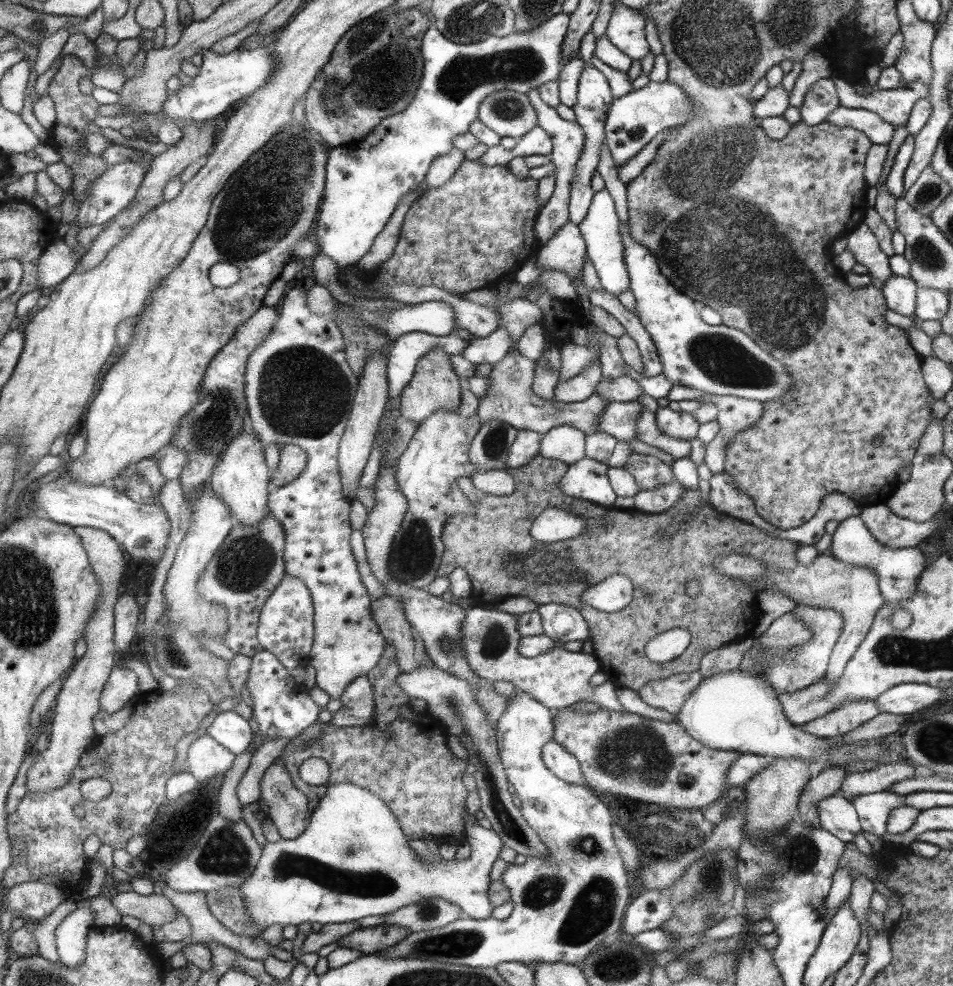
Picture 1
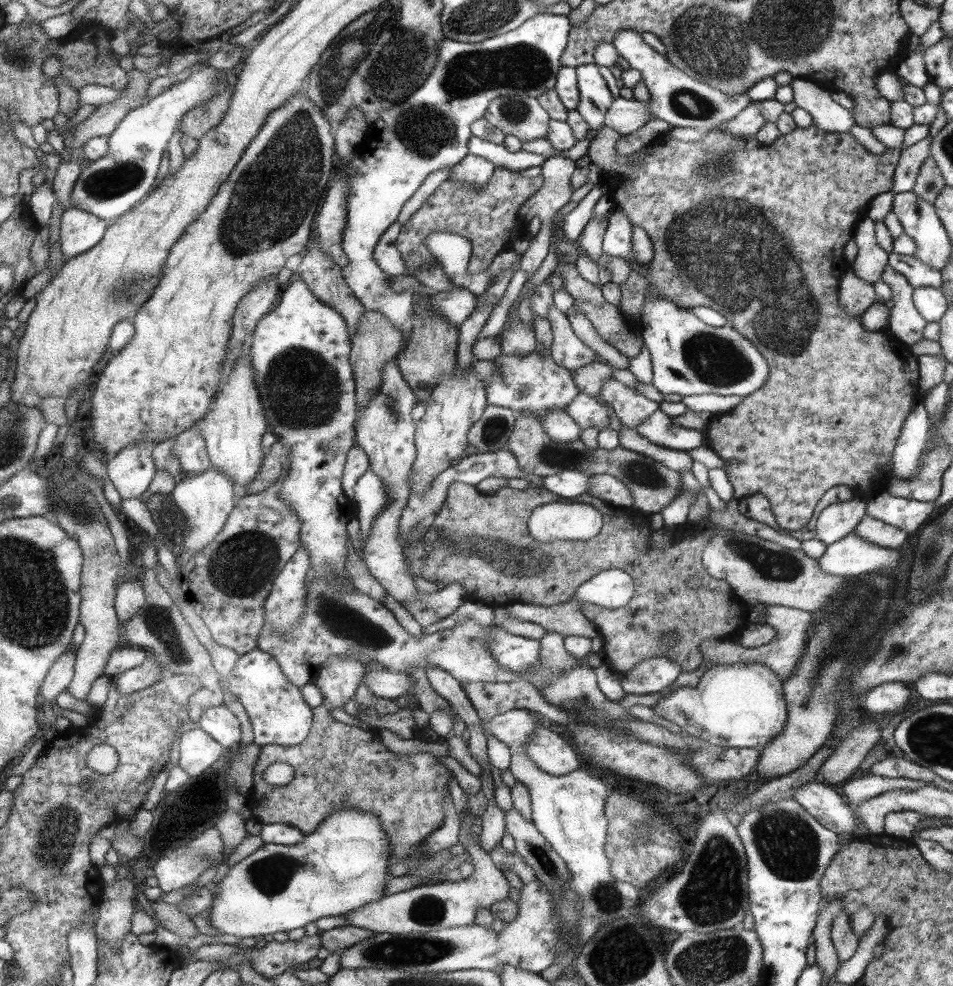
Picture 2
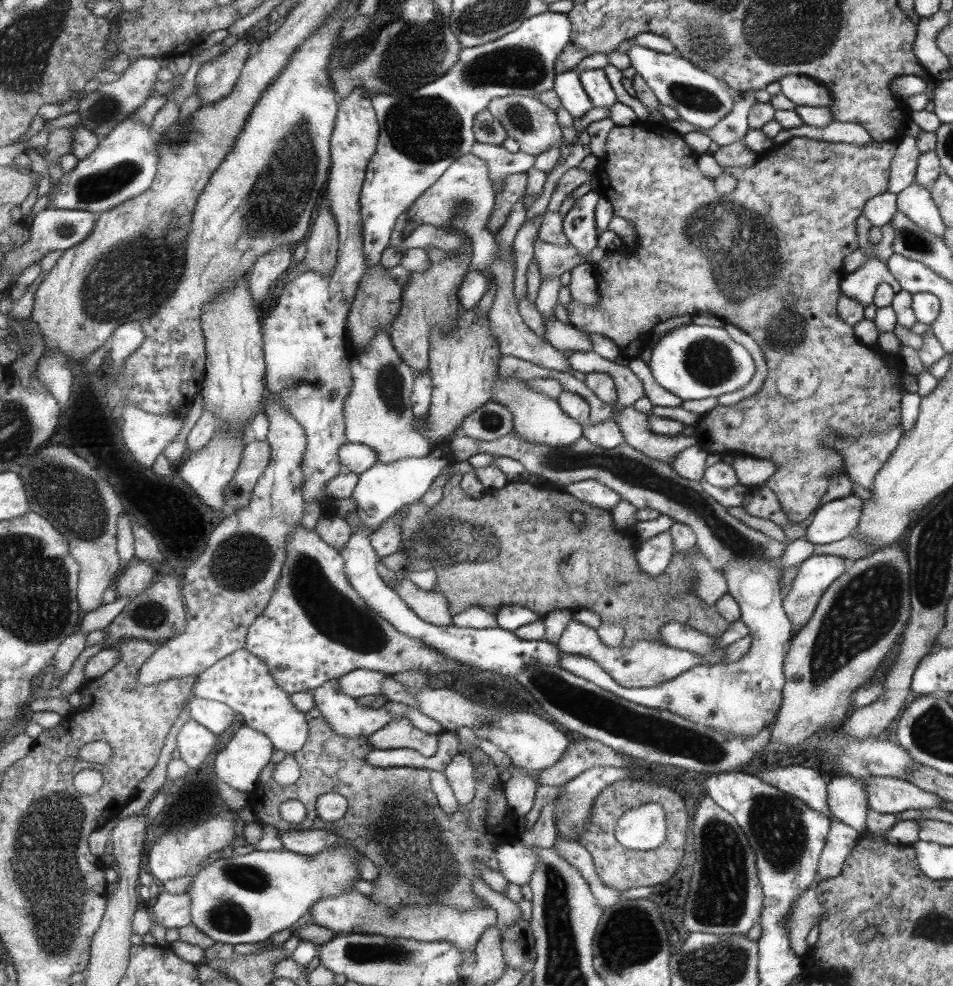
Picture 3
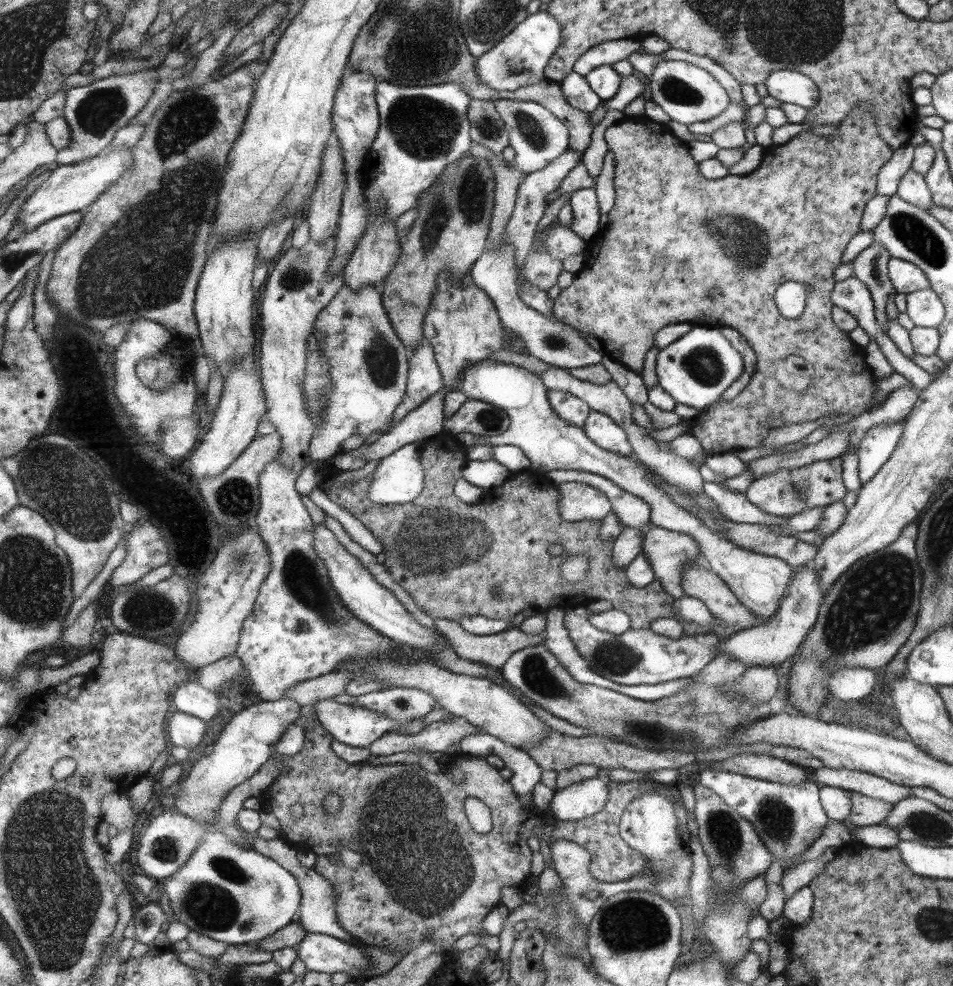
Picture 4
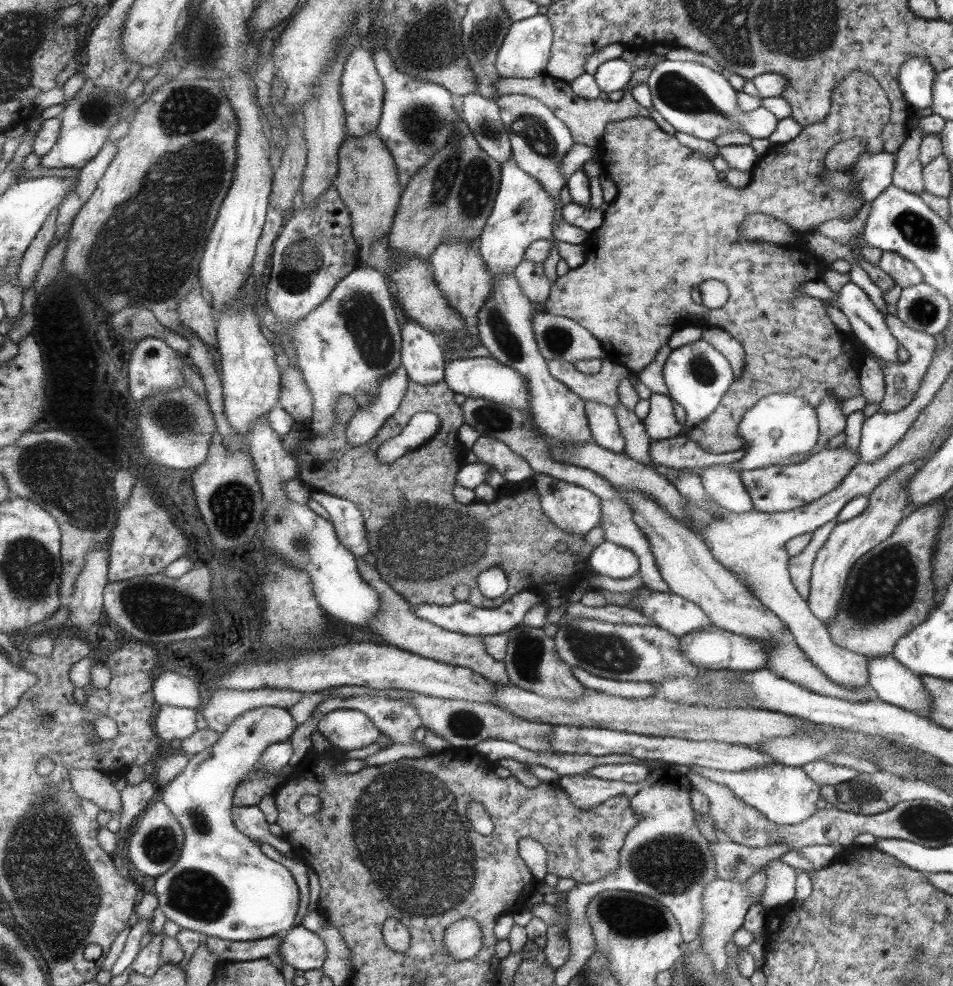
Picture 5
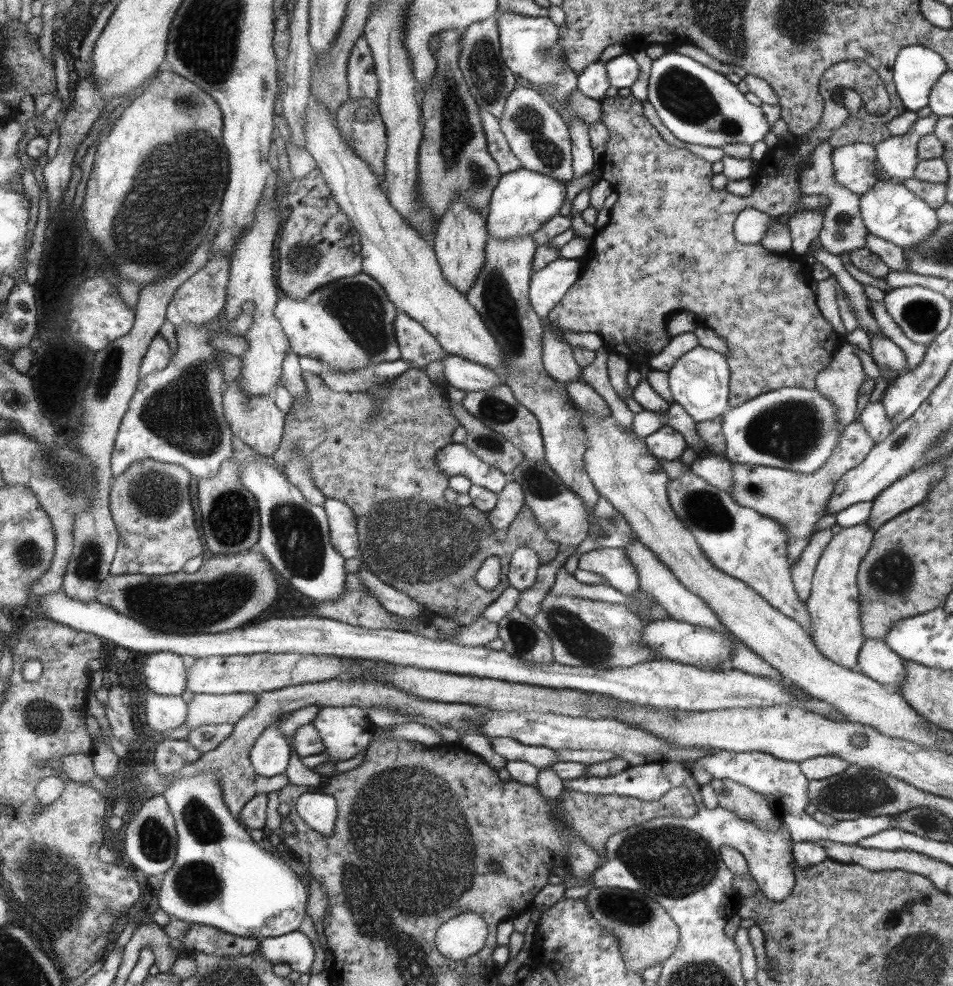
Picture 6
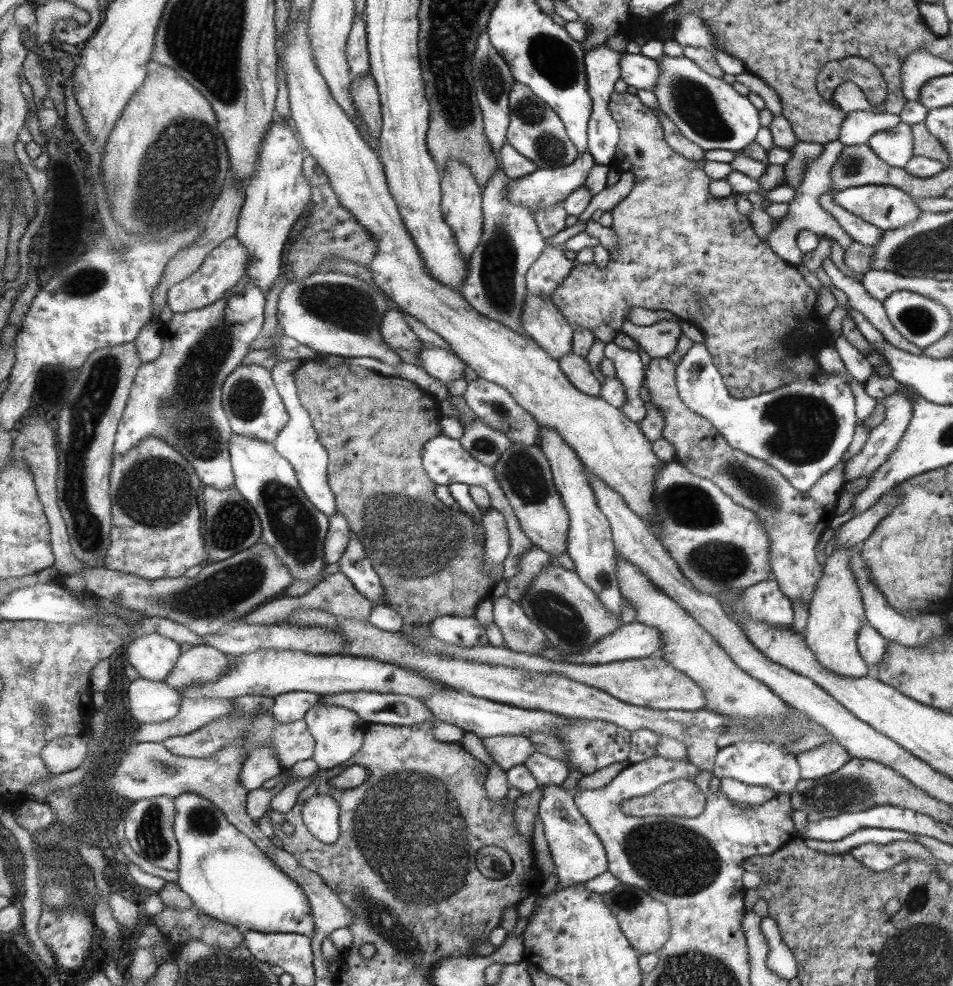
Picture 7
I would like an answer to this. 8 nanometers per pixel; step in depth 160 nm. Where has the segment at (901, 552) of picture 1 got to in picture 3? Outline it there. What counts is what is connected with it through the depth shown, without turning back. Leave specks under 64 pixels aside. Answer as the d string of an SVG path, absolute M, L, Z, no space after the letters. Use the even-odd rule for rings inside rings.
M813 553L798 566L798 574L784 592L784 612L797 630L813 612L819 597L847 568L850 561L840 556Z

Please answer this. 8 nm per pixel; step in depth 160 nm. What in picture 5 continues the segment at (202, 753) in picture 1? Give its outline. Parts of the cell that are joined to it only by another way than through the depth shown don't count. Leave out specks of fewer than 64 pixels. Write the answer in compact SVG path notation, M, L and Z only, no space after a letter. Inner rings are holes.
M162 704L156 716L156 731L163 742L185 740L195 731L195 710Z

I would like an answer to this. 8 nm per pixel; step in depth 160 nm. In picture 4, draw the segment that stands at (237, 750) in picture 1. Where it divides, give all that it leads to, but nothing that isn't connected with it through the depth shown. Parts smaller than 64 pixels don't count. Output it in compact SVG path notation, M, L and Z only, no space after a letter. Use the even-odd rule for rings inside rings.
M187 681L185 684L182 682L181 686L173 691L173 706L179 712L195 716L205 722L215 718L221 708L217 695L211 694L211 691L205 690L195 681Z

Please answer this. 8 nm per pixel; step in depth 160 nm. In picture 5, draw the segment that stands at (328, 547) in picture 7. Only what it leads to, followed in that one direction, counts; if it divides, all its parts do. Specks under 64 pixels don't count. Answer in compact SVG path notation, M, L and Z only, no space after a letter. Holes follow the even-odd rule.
M312 489L308 495L327 512L338 540L353 556L363 557L369 552L364 520L352 502Z

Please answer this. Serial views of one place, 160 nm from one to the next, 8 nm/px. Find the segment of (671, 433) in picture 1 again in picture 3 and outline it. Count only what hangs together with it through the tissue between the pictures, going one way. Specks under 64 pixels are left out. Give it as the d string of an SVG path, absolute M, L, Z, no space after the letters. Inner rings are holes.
M612 402L612 416L622 432L623 443L651 460L659 460L669 464L673 456L685 451L686 447L696 445L693 436L663 436L653 434L650 428L649 416L646 413L637 412L632 406L627 408L616 408Z

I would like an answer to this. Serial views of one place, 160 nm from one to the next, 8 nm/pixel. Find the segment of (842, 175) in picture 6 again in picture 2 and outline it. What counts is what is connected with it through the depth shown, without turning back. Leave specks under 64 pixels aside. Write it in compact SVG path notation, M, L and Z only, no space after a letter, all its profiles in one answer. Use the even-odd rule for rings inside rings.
M929 135L916 142L913 146L908 146L900 151L900 157L896 170L892 174L892 185L890 191L893 194L909 192L915 186L916 176L920 172L920 167L924 160L929 157L931 143Z

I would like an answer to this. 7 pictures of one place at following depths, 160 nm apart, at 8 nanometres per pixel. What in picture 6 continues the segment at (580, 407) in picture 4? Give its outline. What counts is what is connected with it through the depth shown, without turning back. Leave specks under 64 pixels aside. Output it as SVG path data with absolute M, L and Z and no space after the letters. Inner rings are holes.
M531 235L516 236L516 238L492 238L486 243L484 268L474 285L464 295L468 304L481 316L481 321L488 326L489 332L497 340L497 347L501 348L501 357L507 374L503 384L510 390L514 399L524 406L538 422L539 434L543 446L543 460L550 469L586 504L590 512L590 526L586 537L598 539L604 534L594 524L592 508L598 499L598 492L589 480L584 468L586 432L582 427L582 418L574 409L574 404L564 387L553 380L541 366L543 352L544 329L541 328L540 318L532 309L528 297L528 287L531 279L531 259L536 244Z

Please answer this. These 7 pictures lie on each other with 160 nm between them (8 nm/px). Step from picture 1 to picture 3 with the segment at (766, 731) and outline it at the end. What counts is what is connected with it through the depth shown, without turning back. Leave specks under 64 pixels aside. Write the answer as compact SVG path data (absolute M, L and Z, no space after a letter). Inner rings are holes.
M799 537L788 541L784 554L776 560L754 564L728 564L726 570L722 570L727 594L738 604L740 621L748 628L748 634L752 638L751 649L735 662L712 665L699 663L677 675L675 679L651 688L625 688L617 684L596 661L590 662L588 658L577 654L560 652L558 666L633 704L668 710L693 724L708 726L715 732L754 736L775 722L777 712L780 712L784 688L784 653L794 633L792 621L784 612L780 572L784 568L799 566L813 553L814 544Z

